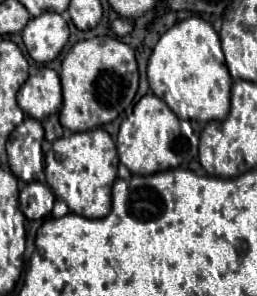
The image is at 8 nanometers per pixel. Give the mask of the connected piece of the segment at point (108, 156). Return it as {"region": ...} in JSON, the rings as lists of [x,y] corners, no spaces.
{"region":[[[92,129],[84,133],[72,133],[70,137],[60,137],[52,143],[52,149],[44,157],[48,187],[54,191],[56,199],[68,205],[72,213],[90,219],[106,217],[112,207],[110,189],[116,181],[116,157],[116,145],[104,129]]]}

